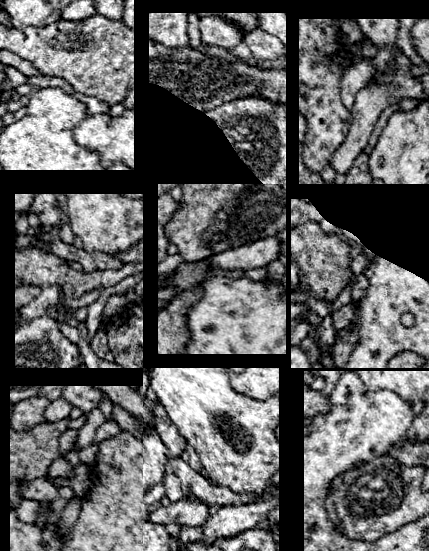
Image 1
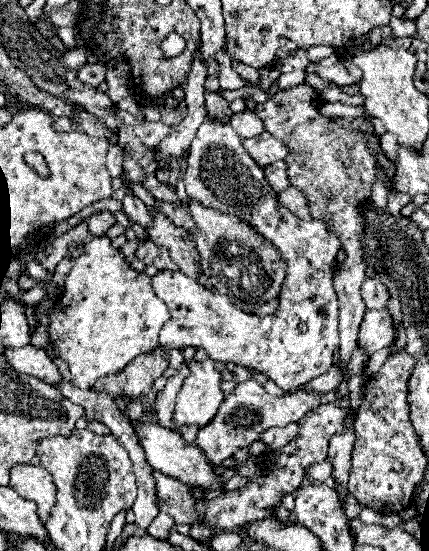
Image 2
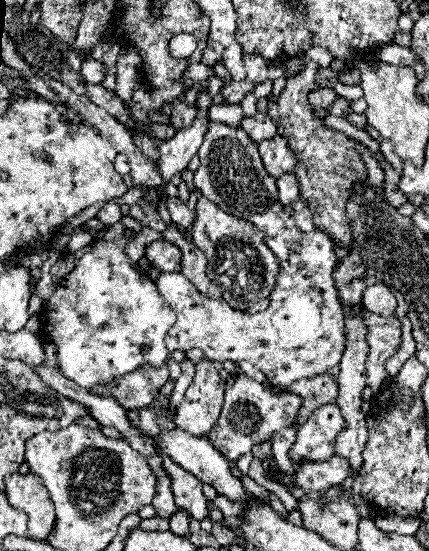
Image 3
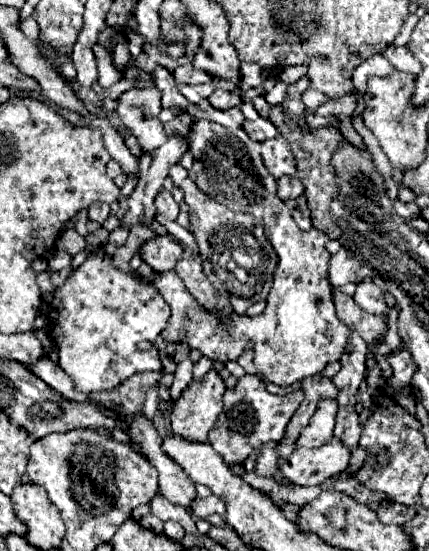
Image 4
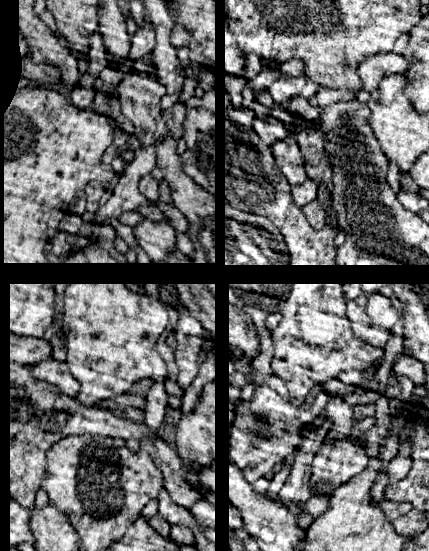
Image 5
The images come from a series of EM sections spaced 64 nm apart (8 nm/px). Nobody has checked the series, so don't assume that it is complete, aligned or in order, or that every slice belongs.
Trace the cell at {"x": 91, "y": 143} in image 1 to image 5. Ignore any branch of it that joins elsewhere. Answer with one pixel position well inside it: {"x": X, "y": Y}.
{"x": 404, "y": 136}

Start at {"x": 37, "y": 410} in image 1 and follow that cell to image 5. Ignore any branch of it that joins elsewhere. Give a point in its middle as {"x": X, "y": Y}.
{"x": 288, "y": 159}

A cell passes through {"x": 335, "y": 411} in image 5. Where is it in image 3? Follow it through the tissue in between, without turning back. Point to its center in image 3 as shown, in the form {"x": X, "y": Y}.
{"x": 316, "y": 443}

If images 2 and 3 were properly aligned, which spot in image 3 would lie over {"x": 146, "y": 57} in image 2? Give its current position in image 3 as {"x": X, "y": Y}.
{"x": 154, "y": 56}

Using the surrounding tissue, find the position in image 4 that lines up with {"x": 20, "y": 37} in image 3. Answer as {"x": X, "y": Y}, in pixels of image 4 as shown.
{"x": 20, "y": 38}

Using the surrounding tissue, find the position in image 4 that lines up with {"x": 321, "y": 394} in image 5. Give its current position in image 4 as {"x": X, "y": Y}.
{"x": 302, "y": 385}

